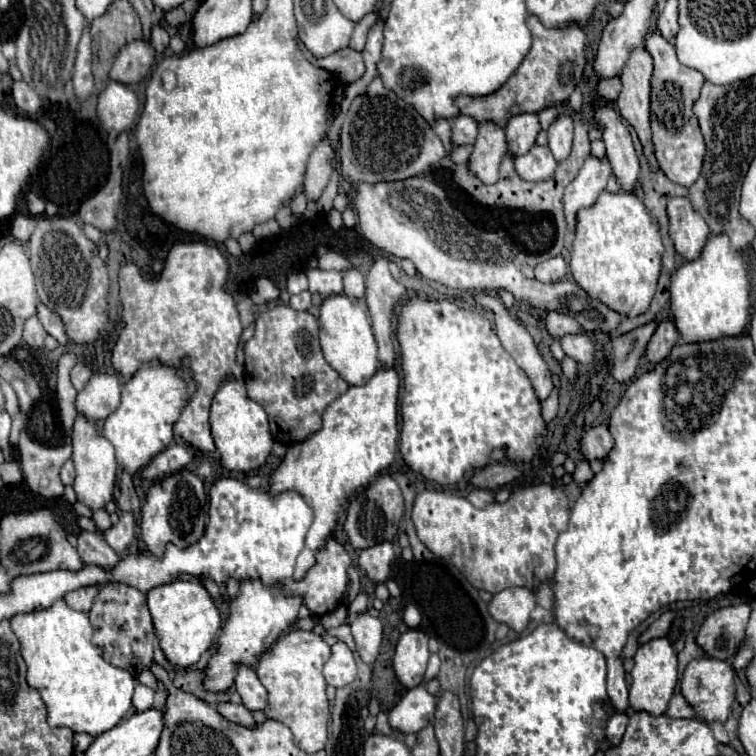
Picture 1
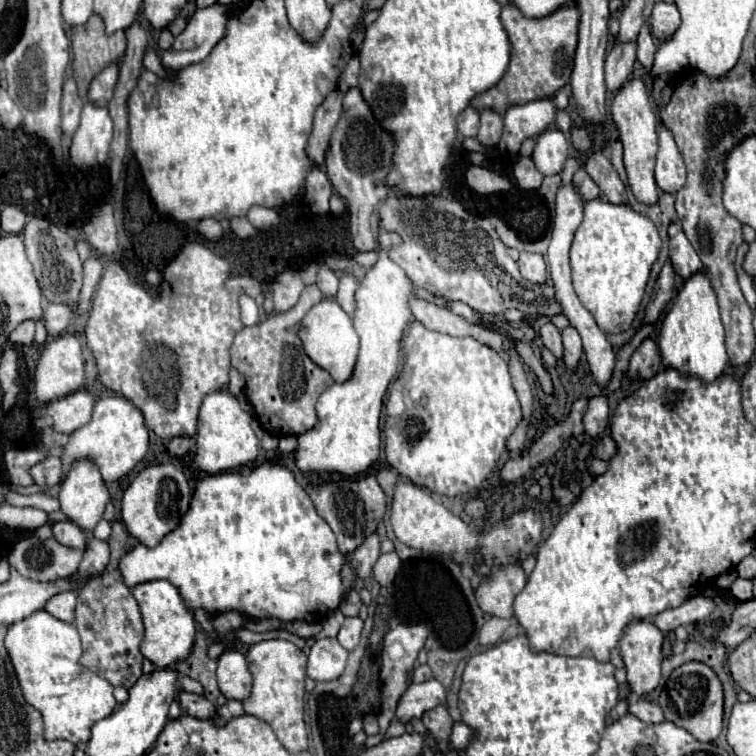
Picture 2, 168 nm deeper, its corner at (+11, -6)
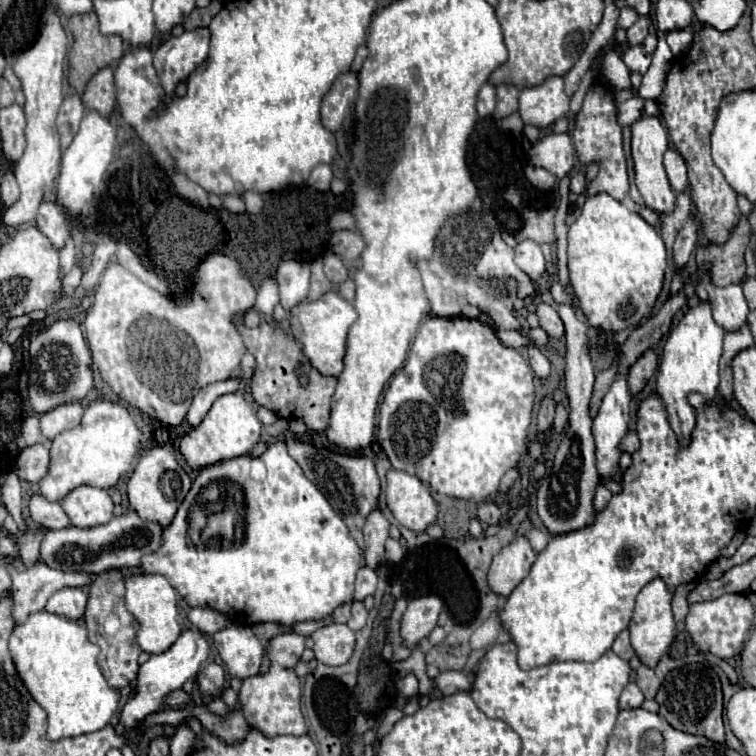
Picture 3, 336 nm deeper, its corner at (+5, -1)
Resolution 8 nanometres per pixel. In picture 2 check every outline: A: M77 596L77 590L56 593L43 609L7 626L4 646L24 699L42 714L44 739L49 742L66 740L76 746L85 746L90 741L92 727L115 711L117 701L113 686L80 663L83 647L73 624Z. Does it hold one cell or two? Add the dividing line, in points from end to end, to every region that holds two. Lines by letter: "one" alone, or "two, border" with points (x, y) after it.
A: two, border (43, 609), (59, 620), (72, 623)

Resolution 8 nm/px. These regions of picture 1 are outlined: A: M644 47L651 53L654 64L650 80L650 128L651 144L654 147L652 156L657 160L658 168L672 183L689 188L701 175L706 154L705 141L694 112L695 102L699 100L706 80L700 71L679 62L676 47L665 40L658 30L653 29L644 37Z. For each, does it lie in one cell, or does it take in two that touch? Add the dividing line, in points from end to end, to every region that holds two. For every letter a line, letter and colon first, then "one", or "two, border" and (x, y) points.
A: one

